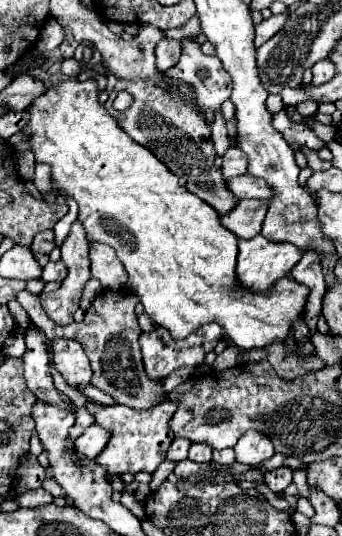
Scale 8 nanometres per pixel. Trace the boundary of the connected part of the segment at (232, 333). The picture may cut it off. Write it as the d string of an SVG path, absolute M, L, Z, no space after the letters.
M96 76L84 82L78 82L76 78L54 84L48 82L46 90L28 106L28 114L30 118L22 128L22 134L34 152L36 162L48 164L60 192L78 202L78 220L86 230L88 244L102 242L116 250L116 256L128 270L128 290L140 298L146 314L156 324L168 328L174 338L184 338L202 324L218 322L230 342L244 350L284 340L290 328L294 328L300 354L314 354L308 340L308 326L302 320L308 288L286 276L266 292L238 292L234 274L238 238L220 224L220 216L210 204L182 188L178 178L148 148L132 142L132 138L120 130L116 118L112 118L98 102Z

